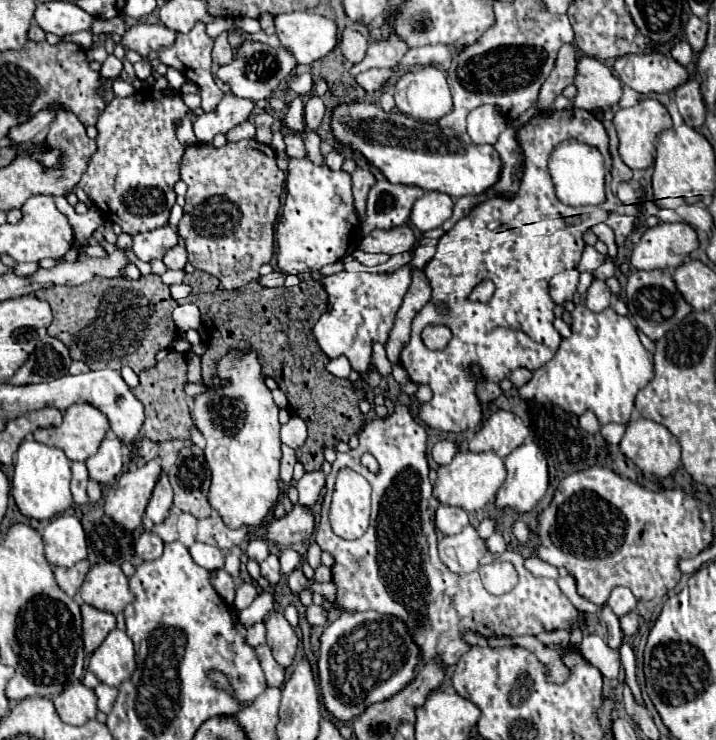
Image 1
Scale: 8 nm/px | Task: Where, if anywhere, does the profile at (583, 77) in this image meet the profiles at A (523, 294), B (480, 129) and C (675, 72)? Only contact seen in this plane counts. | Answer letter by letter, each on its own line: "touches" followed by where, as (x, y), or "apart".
A: touches (584, 109)
B: apart
C: touches (618, 78)

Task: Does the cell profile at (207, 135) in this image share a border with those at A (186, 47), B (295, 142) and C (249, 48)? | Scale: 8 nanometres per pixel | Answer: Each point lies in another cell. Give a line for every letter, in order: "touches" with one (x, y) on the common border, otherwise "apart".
A: touches (216, 106)
B: apart
C: touches (243, 97)

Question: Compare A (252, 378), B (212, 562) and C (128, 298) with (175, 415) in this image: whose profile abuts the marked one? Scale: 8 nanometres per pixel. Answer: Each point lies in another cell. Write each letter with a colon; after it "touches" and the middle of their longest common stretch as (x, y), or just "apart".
A: touches (190, 414)
B: apart
C: touches (151, 370)

